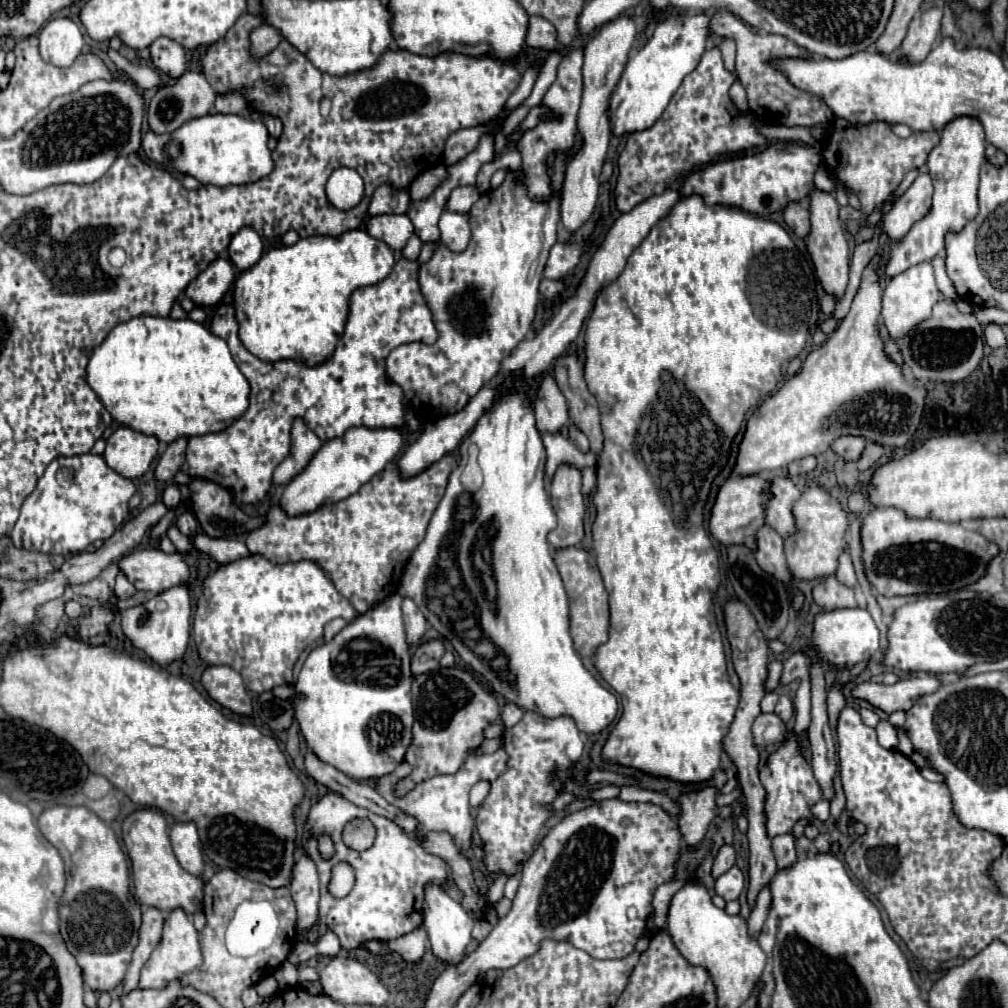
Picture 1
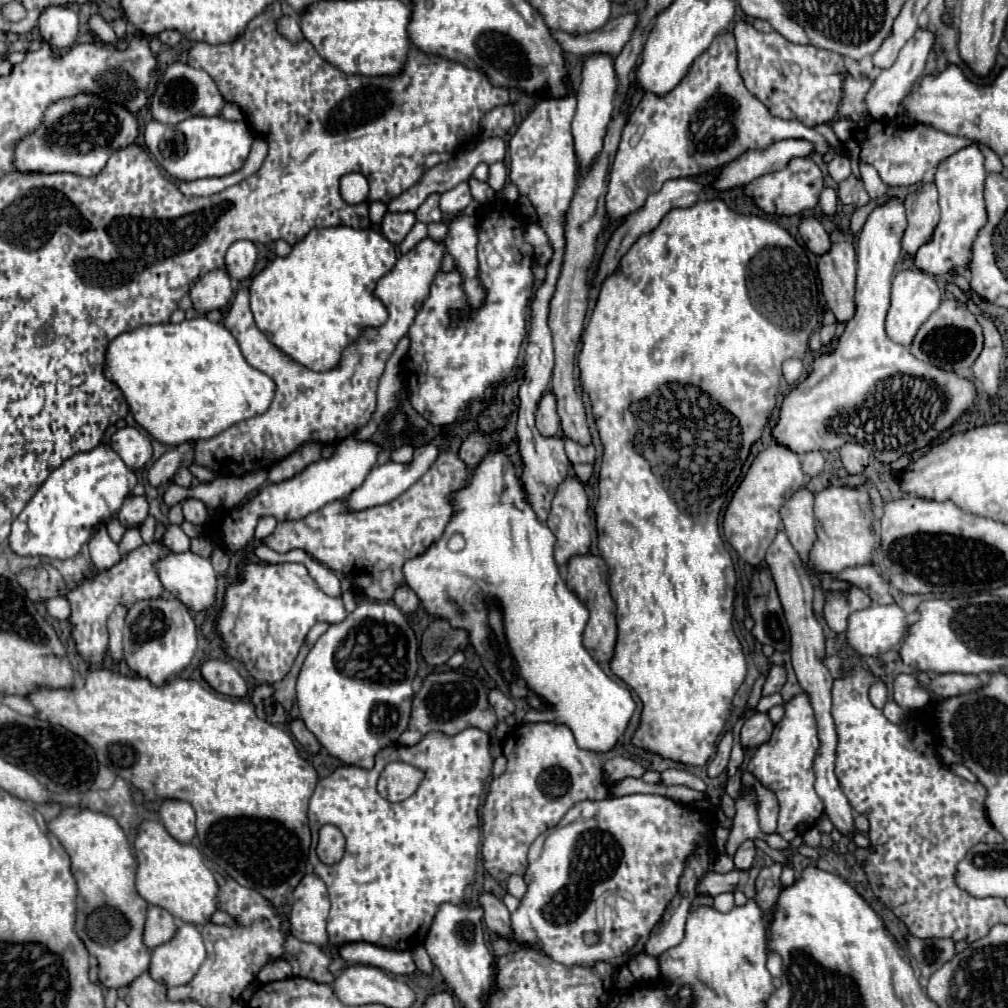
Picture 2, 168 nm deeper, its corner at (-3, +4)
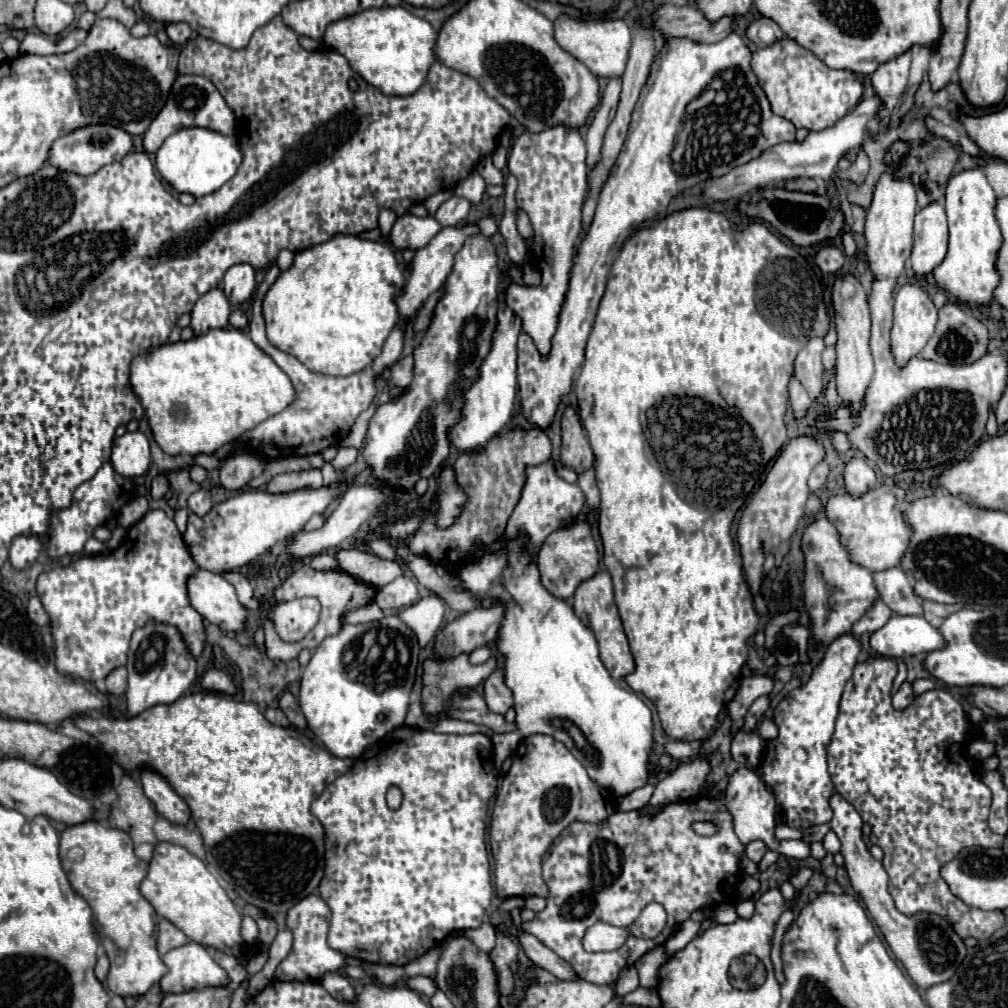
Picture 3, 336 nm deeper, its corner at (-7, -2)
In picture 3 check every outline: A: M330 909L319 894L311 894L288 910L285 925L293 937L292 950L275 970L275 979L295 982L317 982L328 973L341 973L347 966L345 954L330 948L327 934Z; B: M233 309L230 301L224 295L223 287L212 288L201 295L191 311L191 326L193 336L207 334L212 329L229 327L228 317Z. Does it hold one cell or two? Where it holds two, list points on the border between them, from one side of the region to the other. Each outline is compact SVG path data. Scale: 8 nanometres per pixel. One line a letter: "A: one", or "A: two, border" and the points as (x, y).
A: one
B: one

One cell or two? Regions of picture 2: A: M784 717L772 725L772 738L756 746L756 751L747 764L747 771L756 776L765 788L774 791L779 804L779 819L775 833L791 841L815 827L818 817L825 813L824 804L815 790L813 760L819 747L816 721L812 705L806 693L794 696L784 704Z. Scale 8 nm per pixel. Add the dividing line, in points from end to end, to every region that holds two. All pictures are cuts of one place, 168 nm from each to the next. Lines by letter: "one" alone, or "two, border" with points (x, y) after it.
A: one

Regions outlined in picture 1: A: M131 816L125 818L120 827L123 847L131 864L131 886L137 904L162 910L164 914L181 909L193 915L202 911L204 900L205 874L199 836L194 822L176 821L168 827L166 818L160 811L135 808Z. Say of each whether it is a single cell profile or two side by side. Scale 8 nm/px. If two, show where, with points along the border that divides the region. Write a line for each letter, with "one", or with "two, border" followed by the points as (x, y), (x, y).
A: two, border (168, 827), (170, 846), (178, 863), (190, 873), (202, 877)

